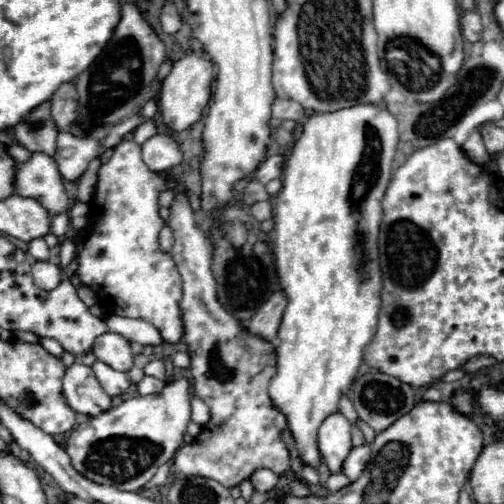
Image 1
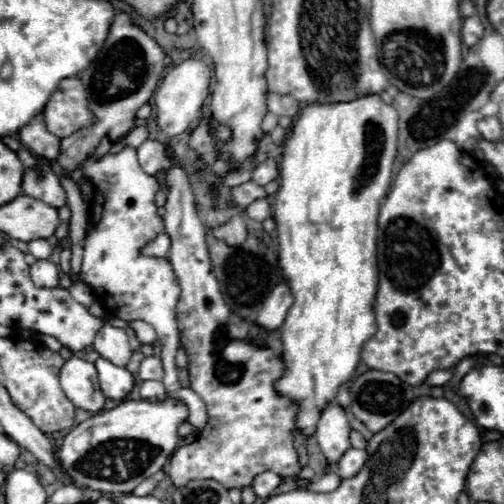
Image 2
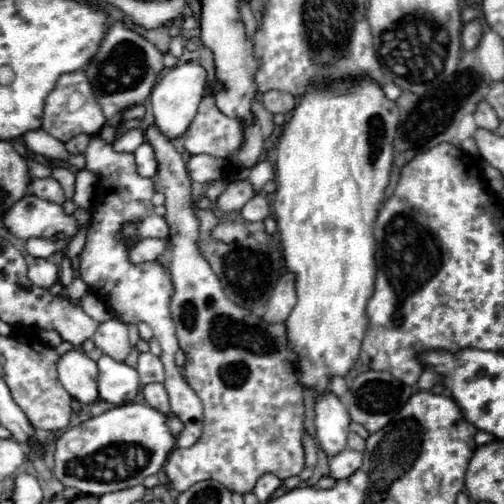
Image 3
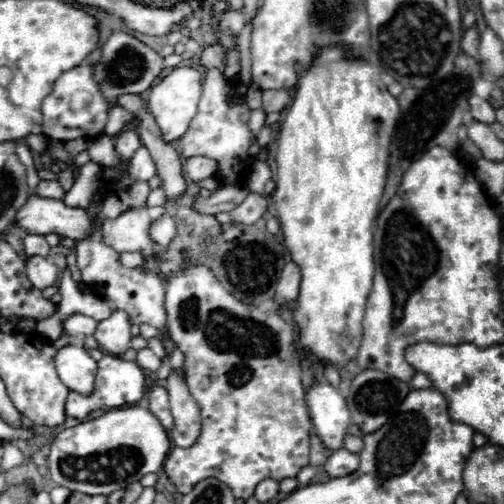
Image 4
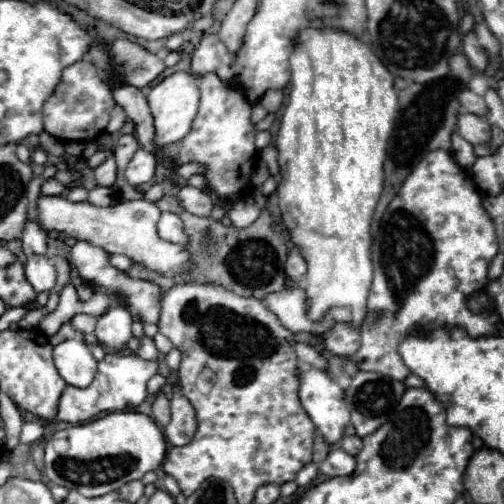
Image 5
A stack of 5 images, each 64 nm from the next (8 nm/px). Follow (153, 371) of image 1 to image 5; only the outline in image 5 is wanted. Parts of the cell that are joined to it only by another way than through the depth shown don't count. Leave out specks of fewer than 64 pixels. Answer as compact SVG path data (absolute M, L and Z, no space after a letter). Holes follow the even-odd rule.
M142 336L140 340L142 340L142 346L138 348L136 354L138 354L140 358L144 358L144 360L156 360L156 358L158 358L158 350L156 350L156 346L154 346L154 340L148 338L148 336Z

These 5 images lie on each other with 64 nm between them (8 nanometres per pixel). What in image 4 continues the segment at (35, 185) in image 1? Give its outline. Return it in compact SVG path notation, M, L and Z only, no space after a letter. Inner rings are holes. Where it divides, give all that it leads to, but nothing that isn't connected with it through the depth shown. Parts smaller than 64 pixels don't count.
M42 180L42 182L36 186L36 194L38 194L38 196L44 196L44 198L62 200L66 192L64 192L64 188L60 186L58 180Z

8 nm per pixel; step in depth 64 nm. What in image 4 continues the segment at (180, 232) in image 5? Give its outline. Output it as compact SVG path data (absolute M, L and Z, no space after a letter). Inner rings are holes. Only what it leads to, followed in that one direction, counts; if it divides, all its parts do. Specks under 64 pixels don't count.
M160 216L150 224L150 236L159 245L168 245L176 235L177 226L172 216Z

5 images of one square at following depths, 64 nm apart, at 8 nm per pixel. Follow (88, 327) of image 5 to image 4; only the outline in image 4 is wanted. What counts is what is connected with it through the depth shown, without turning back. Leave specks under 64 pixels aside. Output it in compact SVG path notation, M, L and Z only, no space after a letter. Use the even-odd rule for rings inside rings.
M72 314L68 316L64 322L62 322L62 330L68 334L68 336L92 336L94 330L96 330L96 320L94 318L88 318L84 314Z

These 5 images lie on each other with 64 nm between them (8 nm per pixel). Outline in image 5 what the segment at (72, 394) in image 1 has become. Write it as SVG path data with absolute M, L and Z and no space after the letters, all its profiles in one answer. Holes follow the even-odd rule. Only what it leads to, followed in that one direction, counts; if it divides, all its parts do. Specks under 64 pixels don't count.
M66 340L54 346L54 364L62 380L74 388L90 386L96 374L96 360L82 340Z

